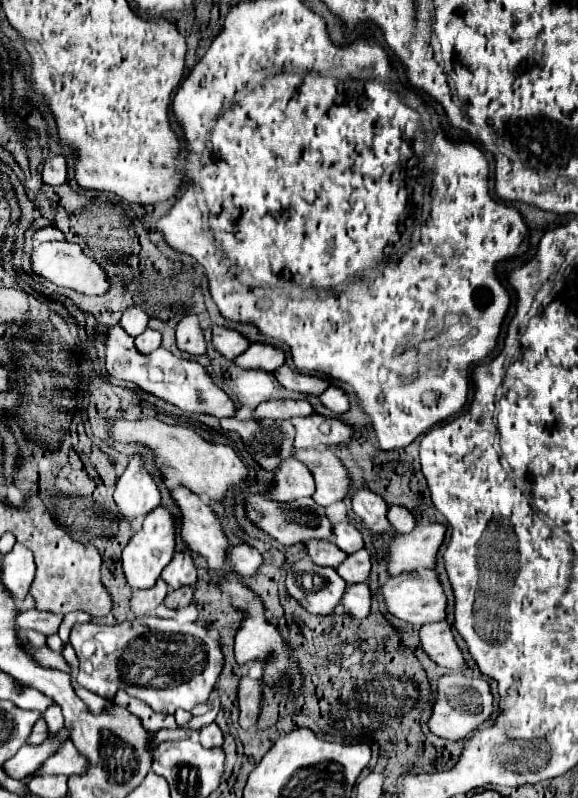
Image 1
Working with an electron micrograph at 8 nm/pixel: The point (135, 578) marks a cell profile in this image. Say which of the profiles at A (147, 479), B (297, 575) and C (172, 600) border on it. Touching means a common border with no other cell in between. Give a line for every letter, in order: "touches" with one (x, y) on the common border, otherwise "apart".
A: touches (152, 510)
B: apart
C: apart

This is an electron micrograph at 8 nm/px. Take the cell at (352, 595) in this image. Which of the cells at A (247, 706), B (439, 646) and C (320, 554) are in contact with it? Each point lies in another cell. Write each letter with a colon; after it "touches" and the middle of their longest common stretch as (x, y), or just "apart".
A: apart
B: apart
C: apart

